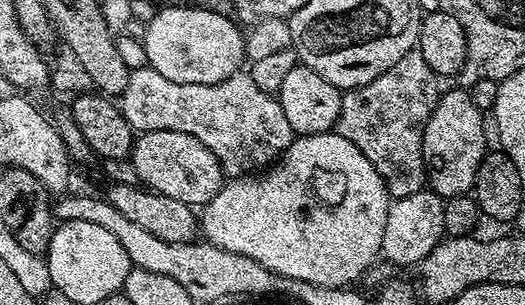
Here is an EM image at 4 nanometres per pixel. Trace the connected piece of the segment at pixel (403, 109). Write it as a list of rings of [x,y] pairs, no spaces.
[[[419,48],[406,51],[394,67],[390,67],[378,79],[360,85],[357,89],[349,89],[342,96],[342,111],[336,121],[335,132],[344,136],[362,151],[366,159],[375,165],[385,179],[389,198],[405,197],[421,192],[426,185],[424,168],[424,132],[430,115],[436,109],[436,103],[442,96],[441,82],[438,80],[430,63],[422,59]]]

